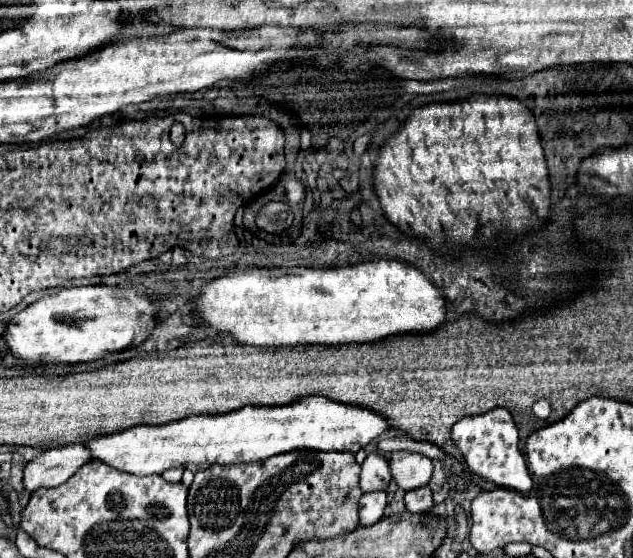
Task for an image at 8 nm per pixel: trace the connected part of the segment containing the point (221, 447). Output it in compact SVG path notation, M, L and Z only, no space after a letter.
M304 397L282 407L246 405L224 415L194 415L166 425L136 425L132 429L92 437L84 447L88 447L92 459L118 471L132 475L160 475L166 469L188 463L228 465L240 461L264 461L272 455L294 449L358 453L372 439L386 433L386 429L386 419L370 409L344 405L326 397Z

